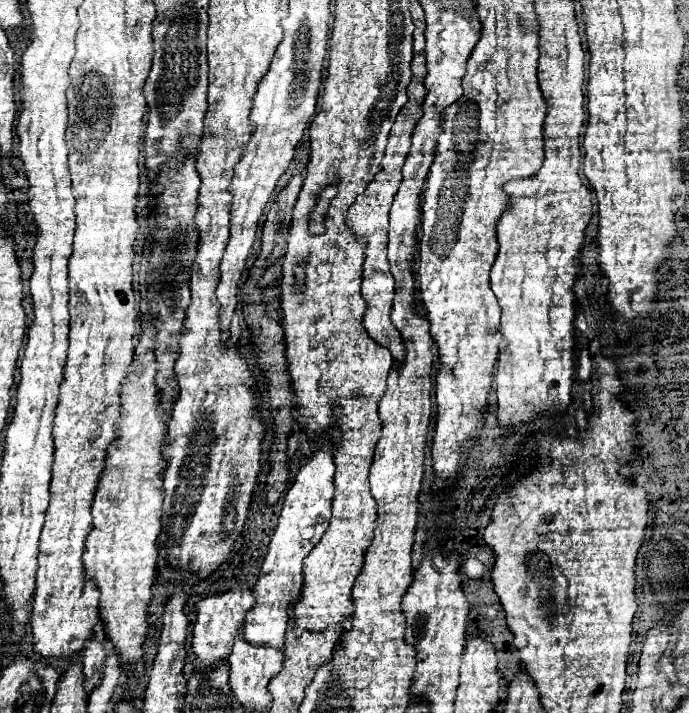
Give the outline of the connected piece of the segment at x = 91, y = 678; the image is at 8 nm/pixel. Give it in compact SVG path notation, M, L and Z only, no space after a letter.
M92 638L82 654L82 672L84 672L84 690L92 694L92 690L100 684L102 668L106 664L106 648L98 638Z

